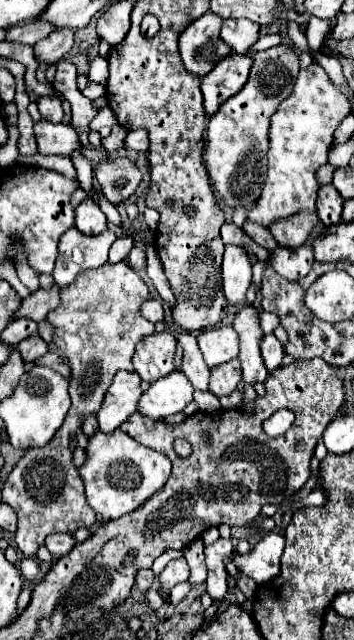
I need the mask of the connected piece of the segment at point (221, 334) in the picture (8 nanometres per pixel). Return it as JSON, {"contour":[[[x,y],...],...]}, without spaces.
{"contour":[[[217,325],[207,329],[197,337],[197,341],[209,367],[223,365],[239,355],[239,337],[231,325]]]}

